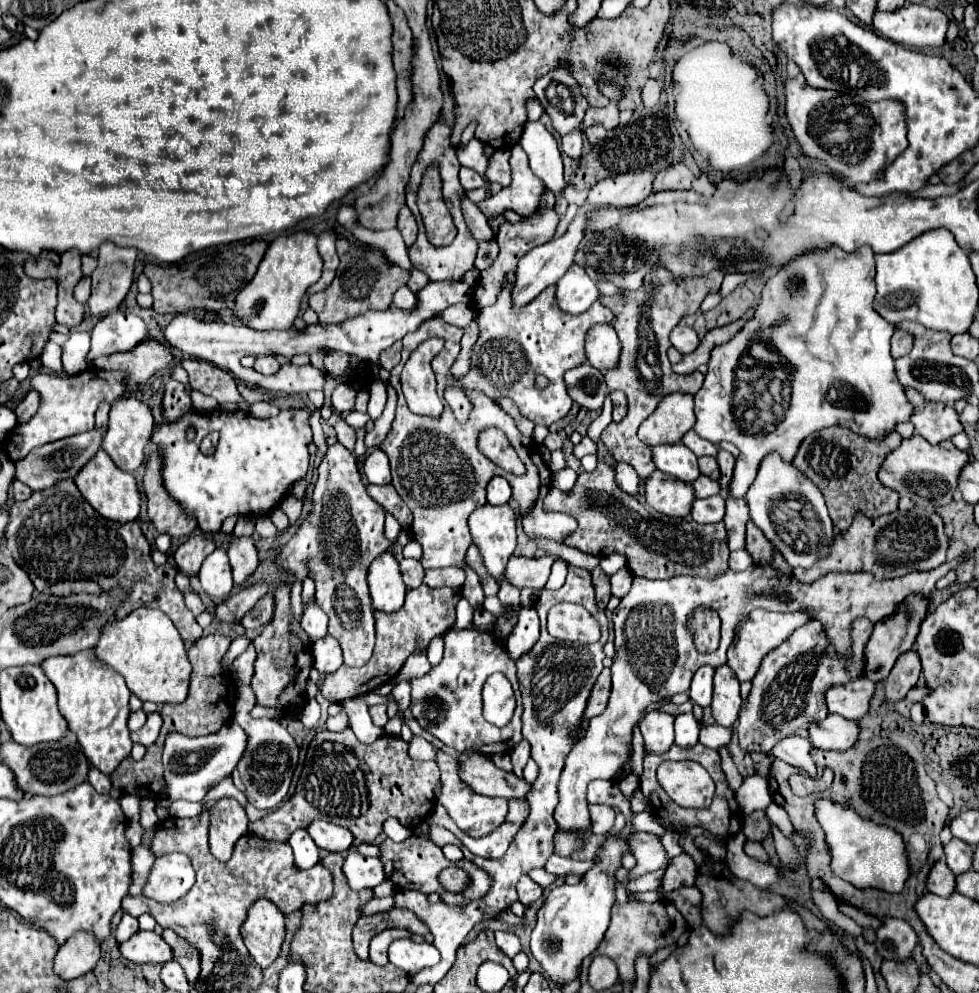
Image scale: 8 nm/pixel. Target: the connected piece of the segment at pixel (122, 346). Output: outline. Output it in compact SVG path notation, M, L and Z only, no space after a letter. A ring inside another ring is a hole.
M121 310L111 312L103 316L91 332L91 347L86 363L91 364L99 356L129 352L143 340L147 340L147 326L139 316Z

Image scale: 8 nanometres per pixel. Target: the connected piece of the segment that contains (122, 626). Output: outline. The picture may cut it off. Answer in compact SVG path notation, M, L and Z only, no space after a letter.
M135 610L123 620L109 622L101 634L101 640L97 644L97 658L107 662L113 670L117 670L125 682L131 694L135 694L141 702L155 702L157 706L161 704L181 704L187 698L189 692L189 674L191 674L191 664L187 660L187 650L185 644L175 630L173 622L161 612L161 610Z

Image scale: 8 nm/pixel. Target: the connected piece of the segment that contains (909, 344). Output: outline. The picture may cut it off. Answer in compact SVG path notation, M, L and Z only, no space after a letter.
M895 330L895 334L891 336L891 356L901 358L909 354L911 348L913 348L913 336L905 330Z

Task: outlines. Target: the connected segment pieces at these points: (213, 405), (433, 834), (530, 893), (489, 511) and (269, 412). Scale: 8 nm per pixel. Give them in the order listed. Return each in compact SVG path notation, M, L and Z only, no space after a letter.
M195 390L191 392L191 400L193 408L198 412L213 412L213 410L219 408L219 404L213 398L207 398L207 396L203 396L201 392L195 392Z
M433 826L429 830L429 840L433 840L437 846L445 846L445 844L453 844L453 834L451 832L445 832L439 826Z
M523 876L519 880L519 884L517 884L517 894L519 894L519 900L525 906L529 906L529 904L533 904L543 894L543 888L539 884L535 884L529 876Z
M485 504L479 510L475 510L469 516L469 528L471 528L471 536L473 536L473 544L479 546L479 552L485 560L485 566L489 570L489 574L499 582L501 590L499 590L499 600L507 602L507 606L519 606L519 588L513 588L507 580L505 580L505 566L507 560L513 556L515 548L517 548L517 534L515 534L515 512L511 510L509 504L501 504L501 506L491 506Z
M255 402L251 406L251 414L257 416L257 418L269 418L269 416L275 416L277 414L277 408L269 402Z

